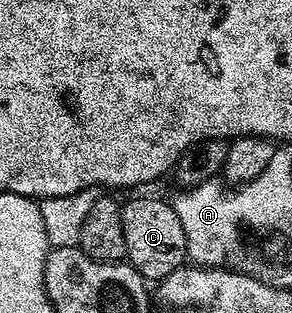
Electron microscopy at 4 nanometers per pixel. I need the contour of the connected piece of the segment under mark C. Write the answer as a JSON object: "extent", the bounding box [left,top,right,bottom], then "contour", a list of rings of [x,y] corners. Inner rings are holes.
{"extent":[122,199,187,281],"contour":[[[133,199],[122,206],[123,241],[127,241],[125,250],[128,262],[144,277],[146,281],[160,281],[167,278],[175,269],[186,266],[187,263],[187,237],[183,233],[183,221],[175,213],[172,202],[161,199]]]}

